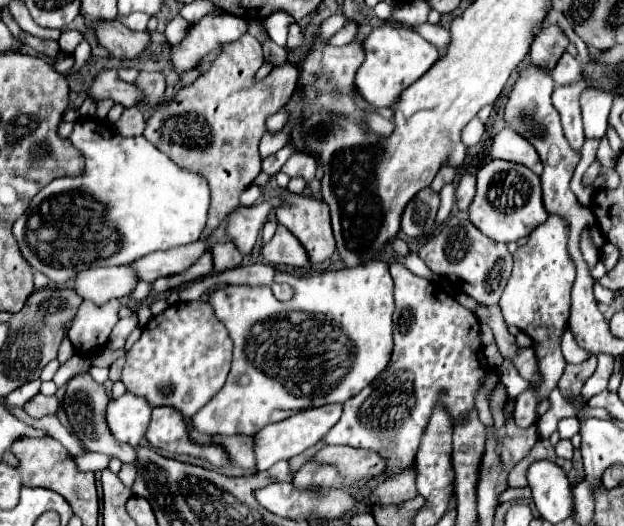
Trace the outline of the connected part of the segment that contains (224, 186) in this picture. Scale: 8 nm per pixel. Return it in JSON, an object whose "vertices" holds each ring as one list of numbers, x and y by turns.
{"vertices":[[249,33,237,41,223,45,211,69,193,85,183,87,175,99,153,107,149,117,149,143,169,155,179,167,193,169,209,181,211,207,205,235,211,235,229,213,239,207,239,195,261,173,261,157,257,151,265,129,265,119,283,107,297,89,297,67,285,63,271,71,263,81,255,81,257,69,263,65,261,43]]}

